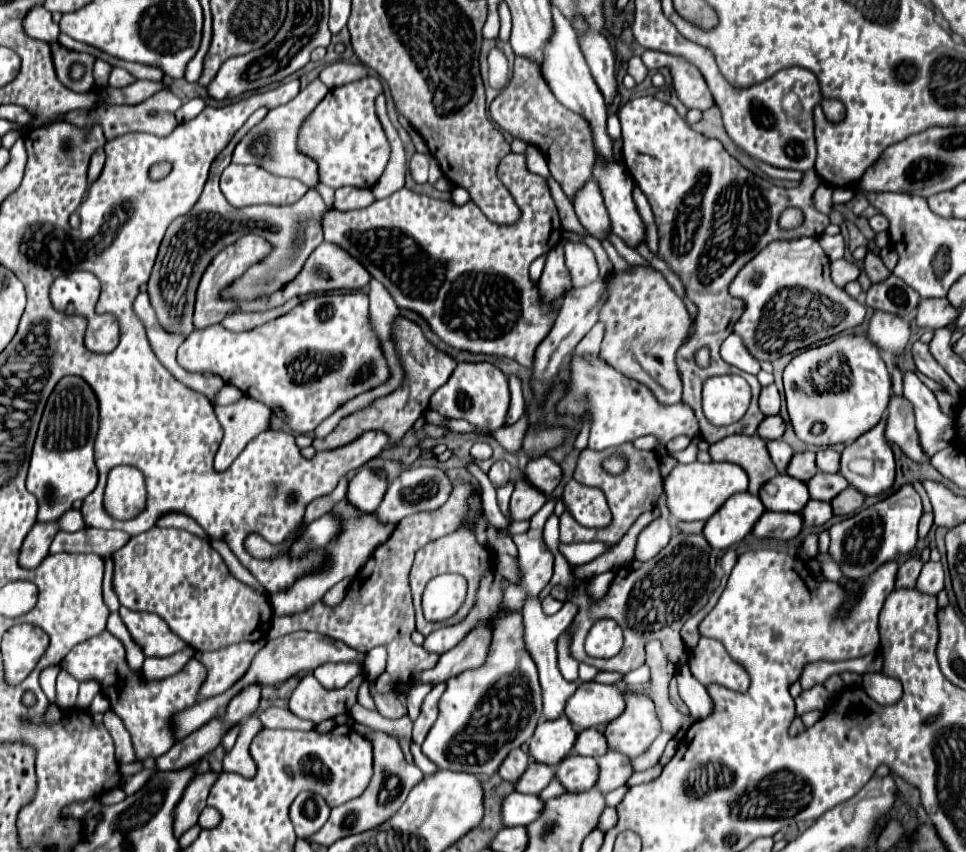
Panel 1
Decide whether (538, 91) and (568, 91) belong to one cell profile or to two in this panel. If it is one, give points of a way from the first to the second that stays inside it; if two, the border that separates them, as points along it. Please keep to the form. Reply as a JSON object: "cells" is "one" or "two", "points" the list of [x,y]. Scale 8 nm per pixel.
{"cells":"two","points":[[541,64],[541,74],[543,74],[545,82],[549,85],[549,90],[552,90],[556,99],[568,109],[583,115],[592,124],[597,154]]}

